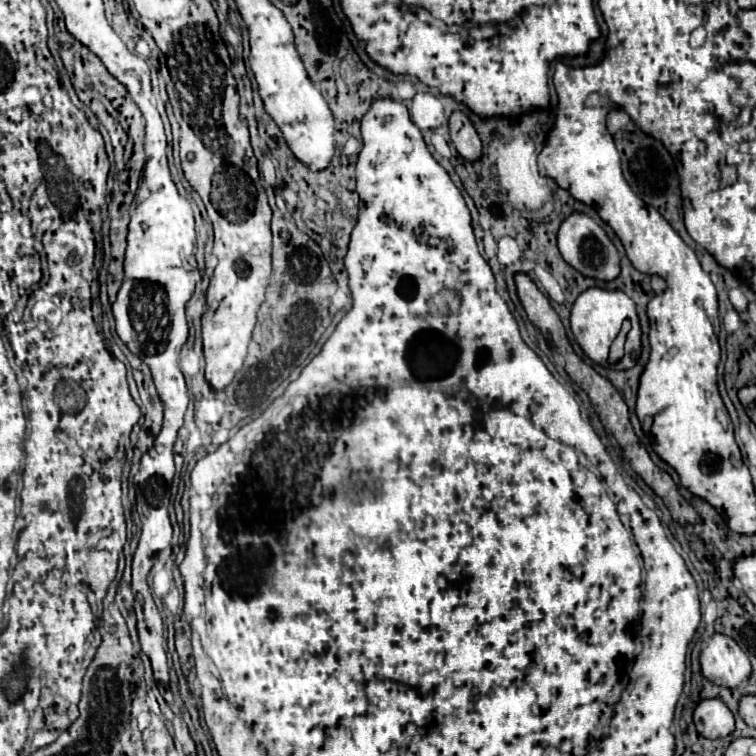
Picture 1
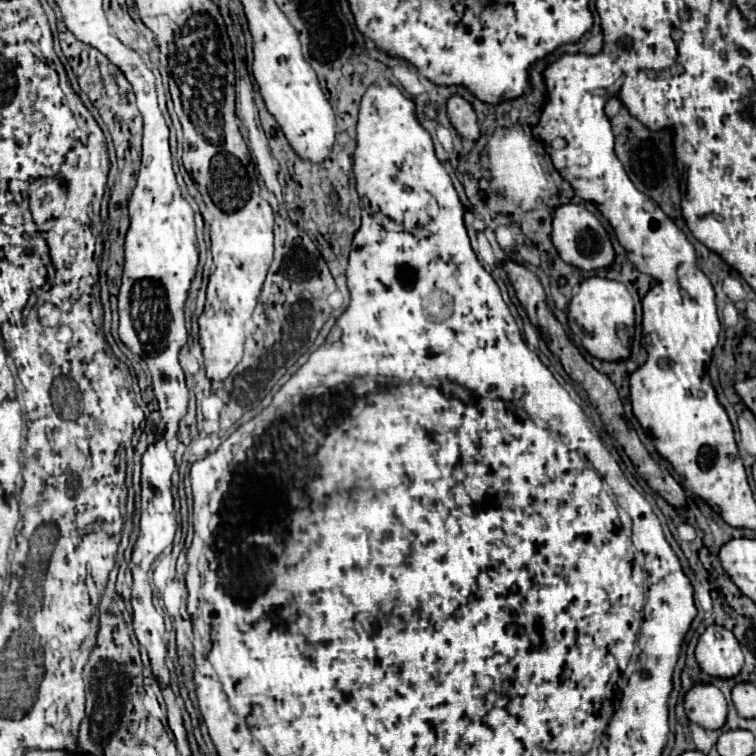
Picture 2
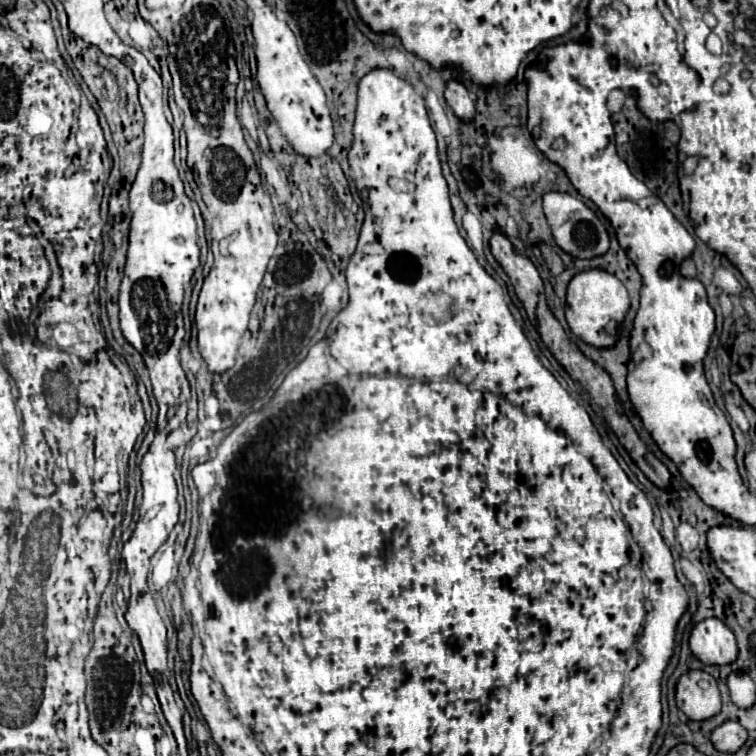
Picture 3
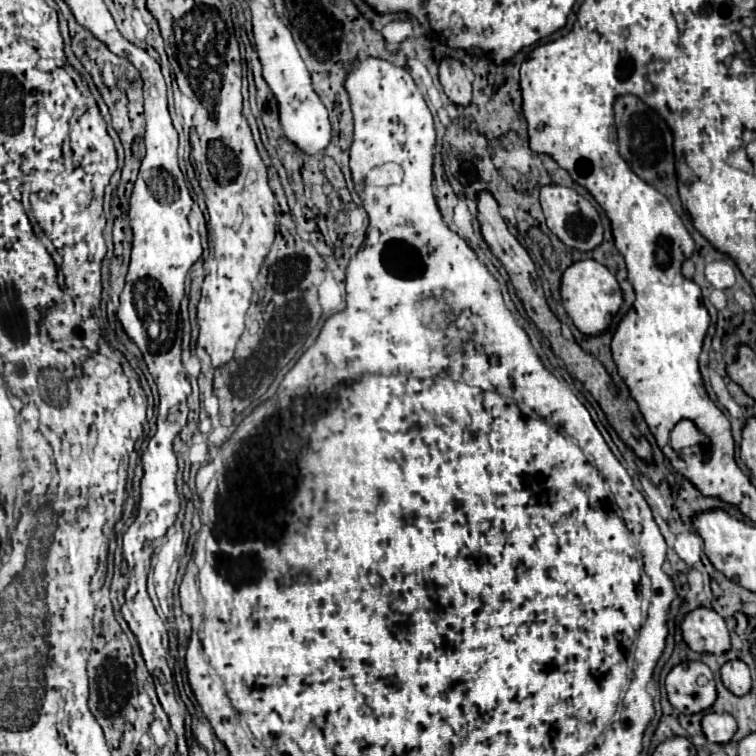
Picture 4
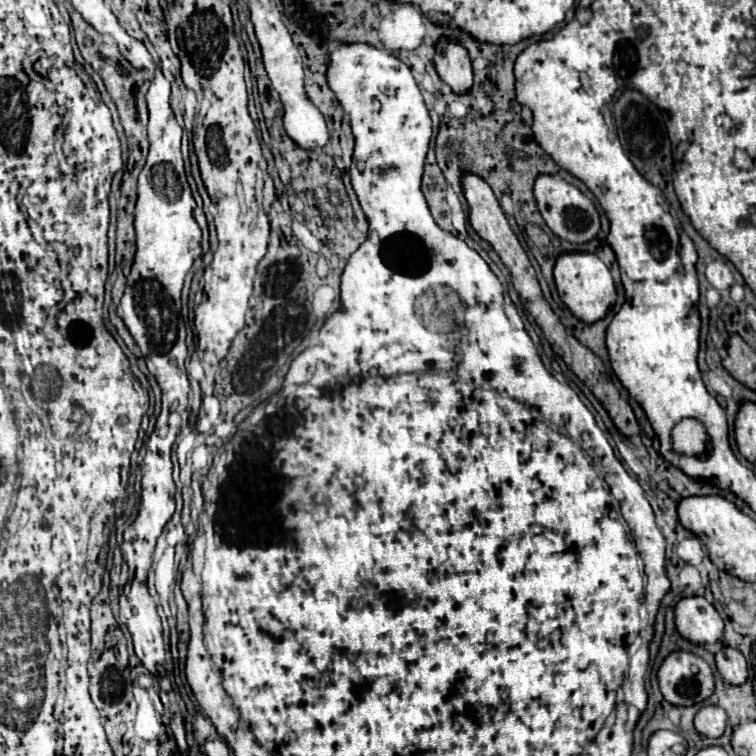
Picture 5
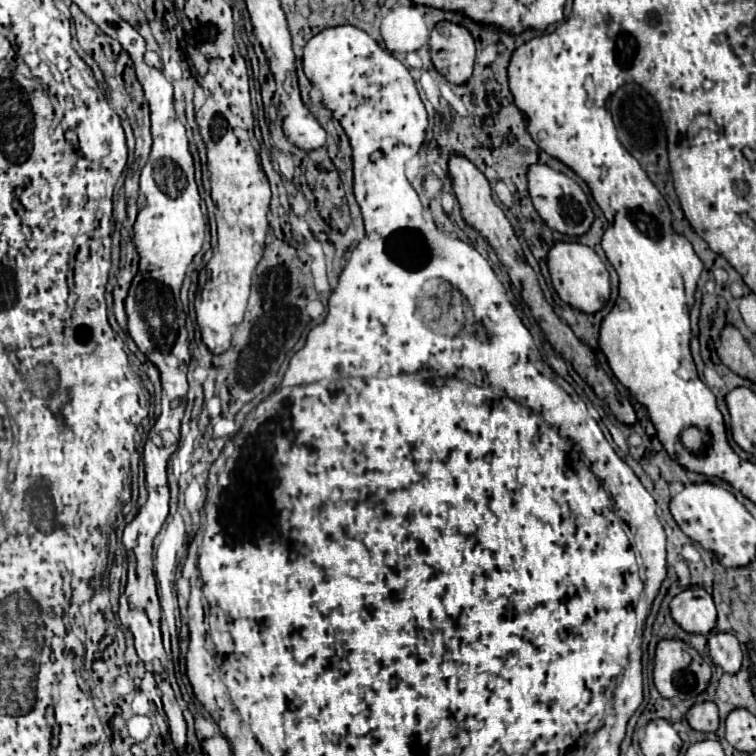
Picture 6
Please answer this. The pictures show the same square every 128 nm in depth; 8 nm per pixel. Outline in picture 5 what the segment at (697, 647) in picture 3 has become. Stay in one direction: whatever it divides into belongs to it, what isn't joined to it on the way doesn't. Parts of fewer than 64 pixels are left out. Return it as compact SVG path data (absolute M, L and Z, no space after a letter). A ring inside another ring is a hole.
M700 596L684 598L676 606L676 628L682 638L692 644L714 644L720 642L724 622L716 608Z

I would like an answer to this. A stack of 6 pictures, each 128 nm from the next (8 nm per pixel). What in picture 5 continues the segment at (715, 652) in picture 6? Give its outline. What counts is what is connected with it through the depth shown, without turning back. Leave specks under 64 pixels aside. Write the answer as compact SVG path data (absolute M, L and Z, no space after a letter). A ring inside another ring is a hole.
M722 646L718 652L716 652L716 666L718 666L718 672L722 674L722 678L732 684L732 686L740 686L746 682L748 678L748 670L746 670L746 660L742 656L740 650L736 648L728 648L728 646Z

